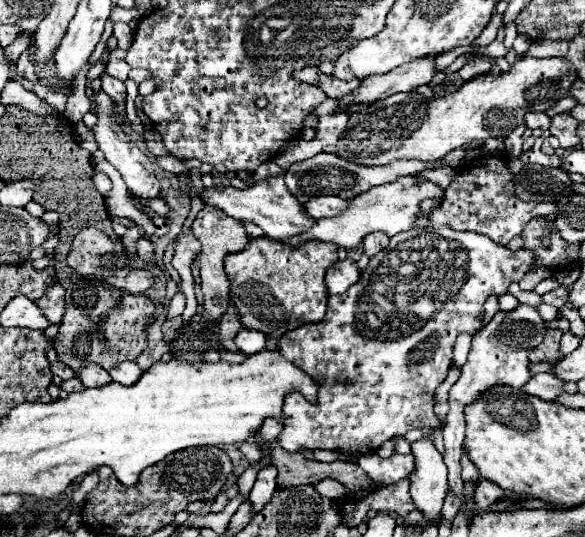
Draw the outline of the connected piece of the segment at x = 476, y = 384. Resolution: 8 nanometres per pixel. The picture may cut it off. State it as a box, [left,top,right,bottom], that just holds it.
[444,305,544,505]

